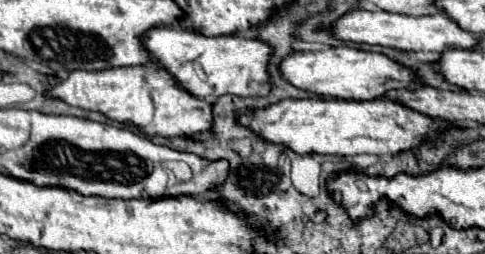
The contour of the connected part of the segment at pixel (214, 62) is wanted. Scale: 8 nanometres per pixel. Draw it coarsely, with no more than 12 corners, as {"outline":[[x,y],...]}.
{"outline":[[178,24],[140,35],[196,97],[268,95],[272,47]]}

